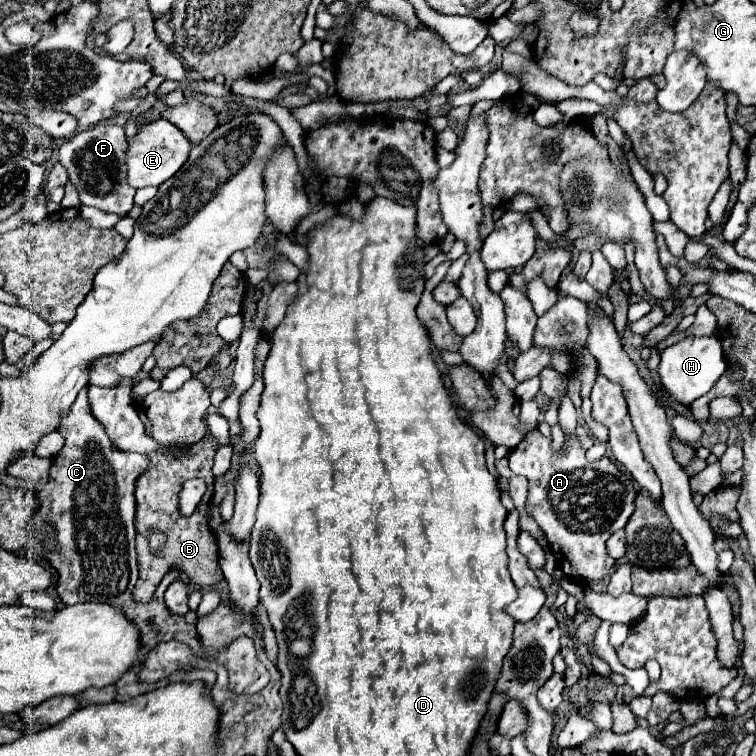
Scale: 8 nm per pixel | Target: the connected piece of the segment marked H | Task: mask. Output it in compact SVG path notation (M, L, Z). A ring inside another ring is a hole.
M716 336L710 338L684 338L678 344L668 346L660 352L658 380L662 388L680 404L690 406L696 398L710 392L716 380L728 370L728 362L724 360L722 344Z

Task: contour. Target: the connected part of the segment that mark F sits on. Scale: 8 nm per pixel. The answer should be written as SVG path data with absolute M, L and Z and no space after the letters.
M106 124L80 132L60 146L60 164L68 170L70 182L78 188L82 204L118 216L126 216L132 210L136 190L126 182L126 144L124 128L118 124Z

